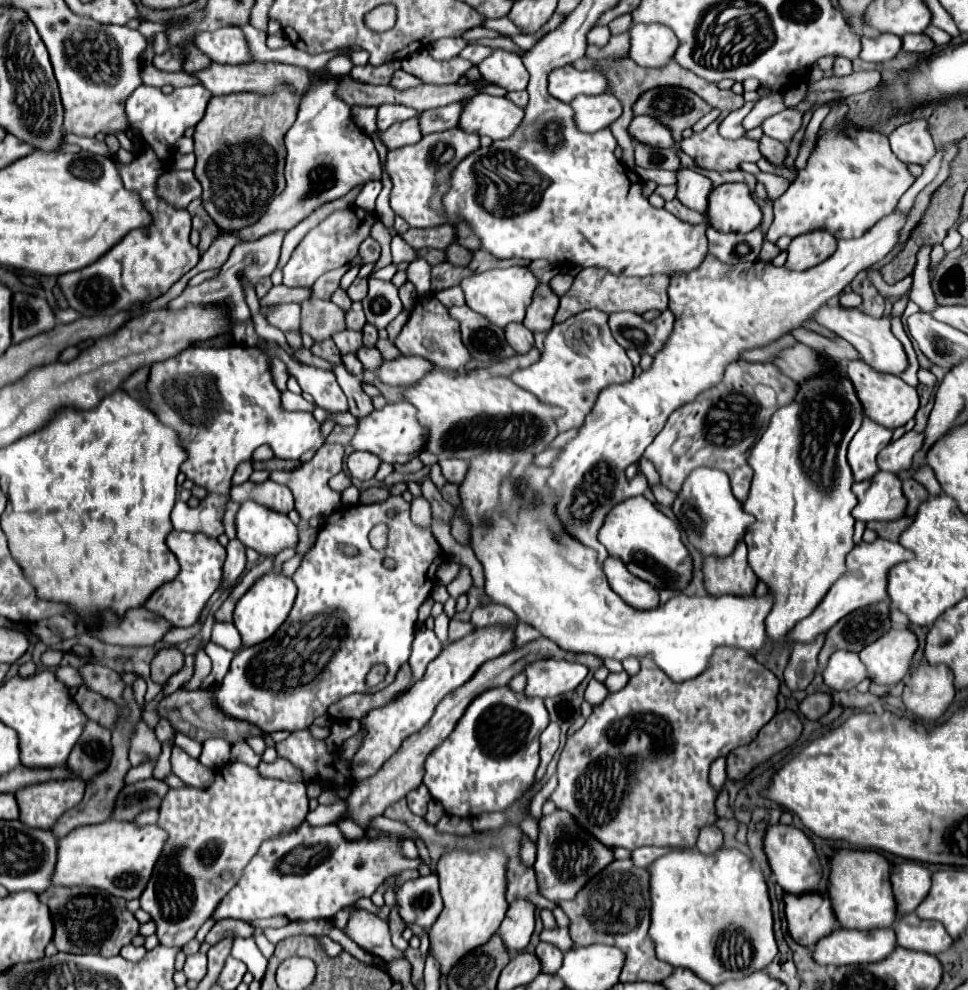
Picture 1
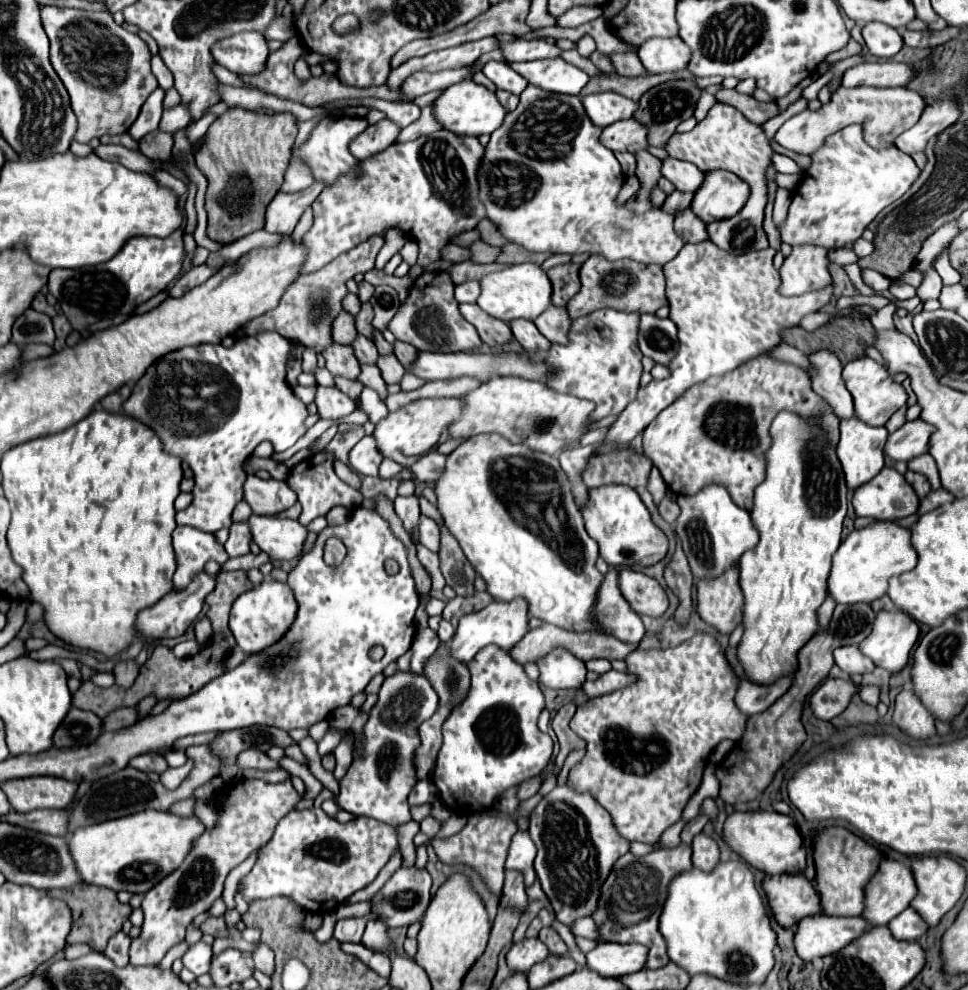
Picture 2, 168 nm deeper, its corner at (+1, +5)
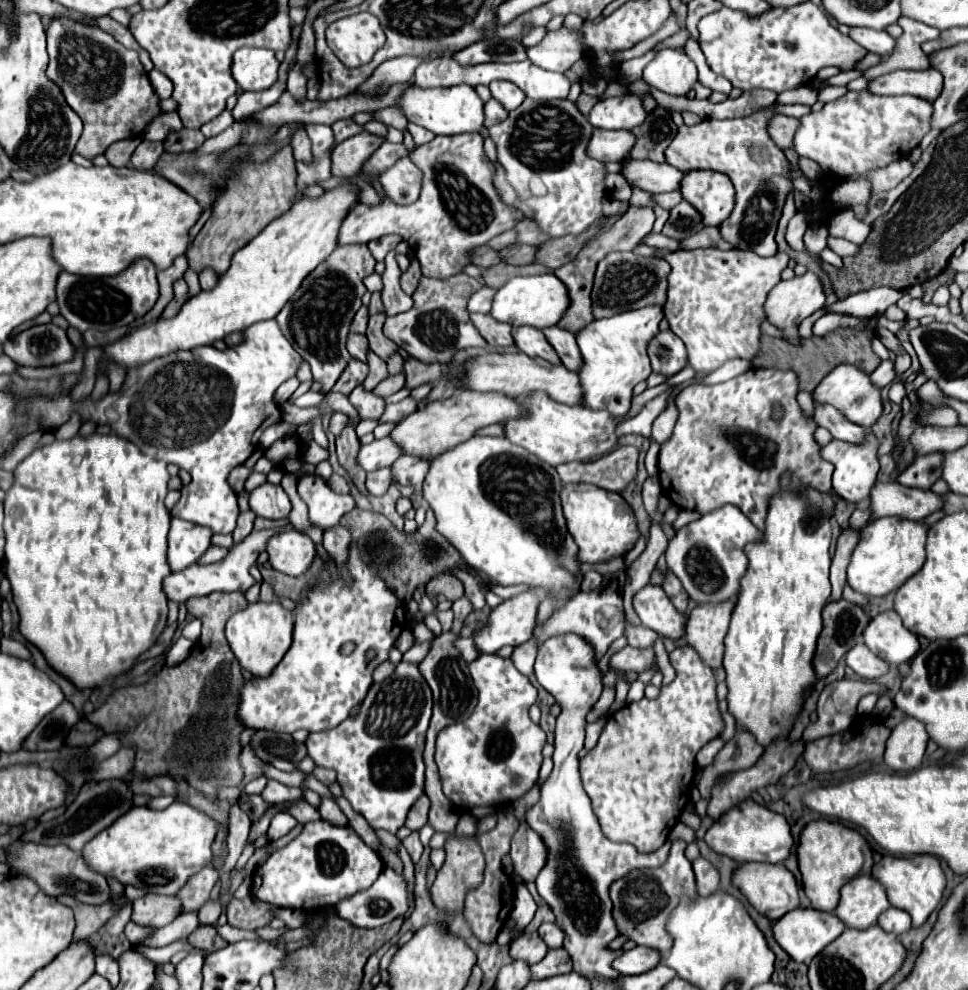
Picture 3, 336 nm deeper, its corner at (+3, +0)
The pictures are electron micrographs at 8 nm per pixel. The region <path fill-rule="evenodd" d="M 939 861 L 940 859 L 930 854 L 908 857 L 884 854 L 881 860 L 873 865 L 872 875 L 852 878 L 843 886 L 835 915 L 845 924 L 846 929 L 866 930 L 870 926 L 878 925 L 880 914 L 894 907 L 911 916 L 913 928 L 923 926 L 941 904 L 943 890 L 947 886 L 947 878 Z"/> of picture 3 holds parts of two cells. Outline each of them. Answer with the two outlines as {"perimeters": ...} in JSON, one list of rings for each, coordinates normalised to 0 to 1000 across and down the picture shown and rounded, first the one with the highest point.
{"perimeters":[[[[915,862],[902,874],[901,885],[915,895],[921,916],[934,919],[941,925],[943,937],[954,935],[972,913],[978,887],[970,870],[971,868],[961,863],[927,866]]],[[[888,884],[880,887],[868,899],[863,924],[873,933],[874,938],[895,939],[907,934],[909,923],[920,916],[915,895],[901,884]]]]}

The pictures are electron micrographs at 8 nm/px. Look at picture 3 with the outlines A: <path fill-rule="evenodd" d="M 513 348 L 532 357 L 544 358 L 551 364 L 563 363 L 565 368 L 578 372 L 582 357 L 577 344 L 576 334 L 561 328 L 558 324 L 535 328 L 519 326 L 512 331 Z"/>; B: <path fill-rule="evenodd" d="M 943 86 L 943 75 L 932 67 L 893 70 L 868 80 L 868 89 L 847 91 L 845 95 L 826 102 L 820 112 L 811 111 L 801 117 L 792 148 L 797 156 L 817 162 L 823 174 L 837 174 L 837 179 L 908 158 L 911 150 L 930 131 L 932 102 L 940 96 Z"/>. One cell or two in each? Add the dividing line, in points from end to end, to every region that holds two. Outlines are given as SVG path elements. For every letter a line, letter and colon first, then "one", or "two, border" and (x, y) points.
A: two, border (541, 329), (540, 331), (546, 341), (553, 348), (561, 362)
B: two, border (867, 90), (877, 94), (916, 95), (927, 99), (931, 103)

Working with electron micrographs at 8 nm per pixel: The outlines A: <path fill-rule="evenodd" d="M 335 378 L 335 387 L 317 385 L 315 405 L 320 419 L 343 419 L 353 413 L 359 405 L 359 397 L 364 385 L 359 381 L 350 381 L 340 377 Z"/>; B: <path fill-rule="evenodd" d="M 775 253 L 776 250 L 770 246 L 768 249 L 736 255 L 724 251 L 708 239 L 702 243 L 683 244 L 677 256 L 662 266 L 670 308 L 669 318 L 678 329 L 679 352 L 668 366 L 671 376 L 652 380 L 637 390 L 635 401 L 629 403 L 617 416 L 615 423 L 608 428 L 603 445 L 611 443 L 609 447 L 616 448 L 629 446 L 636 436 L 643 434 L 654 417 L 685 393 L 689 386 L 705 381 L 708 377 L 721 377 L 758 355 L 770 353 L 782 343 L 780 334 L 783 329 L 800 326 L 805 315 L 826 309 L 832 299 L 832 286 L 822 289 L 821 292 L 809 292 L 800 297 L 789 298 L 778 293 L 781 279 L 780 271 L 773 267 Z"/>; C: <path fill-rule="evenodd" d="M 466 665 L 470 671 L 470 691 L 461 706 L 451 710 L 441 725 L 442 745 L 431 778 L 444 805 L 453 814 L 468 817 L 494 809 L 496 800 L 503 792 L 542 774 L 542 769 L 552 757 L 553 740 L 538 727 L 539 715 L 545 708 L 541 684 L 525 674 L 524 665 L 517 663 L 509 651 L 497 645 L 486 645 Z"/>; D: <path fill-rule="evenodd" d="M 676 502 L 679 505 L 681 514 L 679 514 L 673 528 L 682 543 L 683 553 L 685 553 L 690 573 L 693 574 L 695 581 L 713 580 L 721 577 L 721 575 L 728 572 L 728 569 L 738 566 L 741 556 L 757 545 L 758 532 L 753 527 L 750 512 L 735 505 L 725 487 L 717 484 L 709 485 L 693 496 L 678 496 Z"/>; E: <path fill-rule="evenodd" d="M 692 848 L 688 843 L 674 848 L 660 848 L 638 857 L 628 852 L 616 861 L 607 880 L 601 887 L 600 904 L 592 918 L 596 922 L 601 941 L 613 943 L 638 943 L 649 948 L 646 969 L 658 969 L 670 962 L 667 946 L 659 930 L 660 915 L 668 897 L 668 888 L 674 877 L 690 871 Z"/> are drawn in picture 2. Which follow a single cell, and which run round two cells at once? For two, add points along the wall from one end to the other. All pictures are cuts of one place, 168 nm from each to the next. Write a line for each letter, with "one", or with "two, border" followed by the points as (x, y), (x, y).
A: two, border (335, 386), (346, 395), (356, 406)
B: one
C: one
D: one
E: one

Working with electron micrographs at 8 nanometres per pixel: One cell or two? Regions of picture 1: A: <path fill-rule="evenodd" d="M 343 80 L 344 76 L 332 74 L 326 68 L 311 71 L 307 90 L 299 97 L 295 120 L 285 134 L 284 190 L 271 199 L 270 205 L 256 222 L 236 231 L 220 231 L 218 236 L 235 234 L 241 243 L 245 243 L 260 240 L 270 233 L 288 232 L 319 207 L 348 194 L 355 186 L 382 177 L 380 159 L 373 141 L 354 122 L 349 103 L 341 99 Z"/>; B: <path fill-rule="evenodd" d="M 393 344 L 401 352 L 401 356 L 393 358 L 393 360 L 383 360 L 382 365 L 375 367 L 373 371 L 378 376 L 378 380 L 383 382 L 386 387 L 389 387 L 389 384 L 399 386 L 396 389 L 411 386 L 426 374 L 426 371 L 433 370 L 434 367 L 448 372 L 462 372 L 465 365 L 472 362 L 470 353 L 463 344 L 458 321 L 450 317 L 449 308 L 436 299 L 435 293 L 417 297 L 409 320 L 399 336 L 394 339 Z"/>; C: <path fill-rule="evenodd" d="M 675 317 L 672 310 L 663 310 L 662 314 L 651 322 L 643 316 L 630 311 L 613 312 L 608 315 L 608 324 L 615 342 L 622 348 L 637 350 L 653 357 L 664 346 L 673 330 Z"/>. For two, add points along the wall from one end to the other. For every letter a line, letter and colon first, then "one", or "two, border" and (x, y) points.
A: one
B: two, border (401, 355), (415, 355), (424, 358), (434, 366)
C: one

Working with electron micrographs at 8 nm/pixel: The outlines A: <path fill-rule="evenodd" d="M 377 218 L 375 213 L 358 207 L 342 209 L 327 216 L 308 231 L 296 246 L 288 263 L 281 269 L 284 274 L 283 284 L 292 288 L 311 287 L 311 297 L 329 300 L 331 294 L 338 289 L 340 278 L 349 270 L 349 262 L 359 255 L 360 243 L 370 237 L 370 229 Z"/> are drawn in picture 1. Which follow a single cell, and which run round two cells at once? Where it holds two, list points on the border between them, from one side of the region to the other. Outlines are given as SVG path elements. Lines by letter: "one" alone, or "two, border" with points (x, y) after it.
A: two, border (346, 265), (330, 269), (310, 286)

